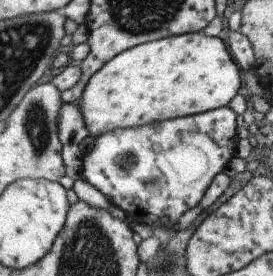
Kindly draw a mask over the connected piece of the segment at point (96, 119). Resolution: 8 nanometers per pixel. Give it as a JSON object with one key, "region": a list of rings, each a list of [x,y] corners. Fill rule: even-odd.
{"region":[[[201,32],[137,44],[109,59],[95,75],[91,75],[75,106],[79,107],[85,129],[93,138],[113,129],[138,128],[219,109],[237,95],[240,86],[236,62],[229,54],[219,37],[205,36]]]}

